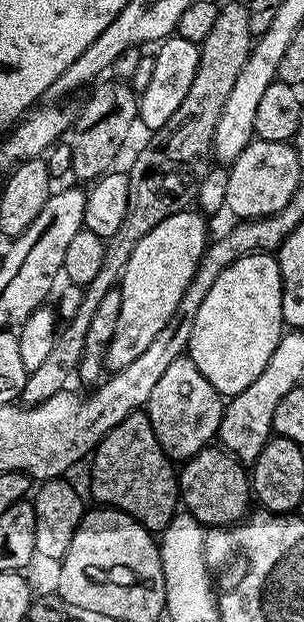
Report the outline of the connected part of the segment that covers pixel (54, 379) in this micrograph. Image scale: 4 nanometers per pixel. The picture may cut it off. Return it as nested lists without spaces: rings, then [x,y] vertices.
[[[209,91],[209,109],[207,99],[201,99],[203,109],[191,109],[185,111],[185,107],[177,107],[177,111],[169,118],[165,127],[154,130],[151,142],[140,151],[127,173],[129,179],[129,211],[125,211],[125,219],[121,227],[109,238],[106,238],[105,259],[93,279],[83,290],[81,307],[77,315],[65,322],[56,332],[53,348],[49,351],[45,363],[37,366],[25,379],[23,396],[21,398],[24,406],[45,403],[53,395],[64,392],[68,388],[67,380],[79,368],[79,360],[85,349],[85,335],[89,335],[89,323],[93,314],[101,303],[101,298],[110,289],[116,288],[119,278],[123,276],[125,263],[129,263],[129,255],[133,255],[133,247],[161,223],[161,219],[169,219],[169,215],[184,212],[187,205],[196,200],[201,187],[201,179],[205,179],[209,162],[212,160],[211,140],[213,131],[217,131],[217,119],[221,119],[221,107],[225,107],[225,101],[219,101],[215,107],[215,115],[211,119],[211,91]]]

